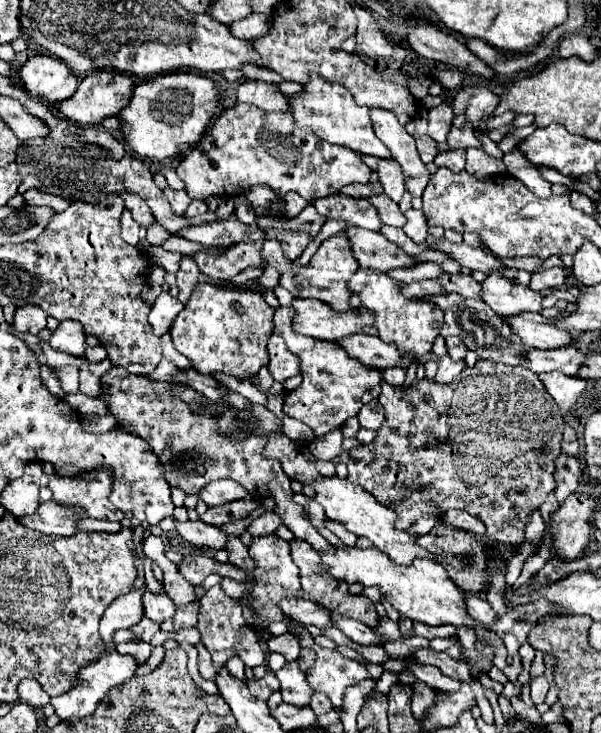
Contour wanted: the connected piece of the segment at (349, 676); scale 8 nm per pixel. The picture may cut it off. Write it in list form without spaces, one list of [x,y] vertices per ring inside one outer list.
[[[324,650],[324,654],[316,654],[316,656],[318,660],[308,674],[308,684],[314,690],[324,692],[336,708],[340,708],[342,704],[342,694],[346,686],[356,684],[364,678],[380,678],[380,674],[384,672],[380,664],[368,664],[366,668],[360,666],[356,660],[344,658],[336,650],[334,652]]]

